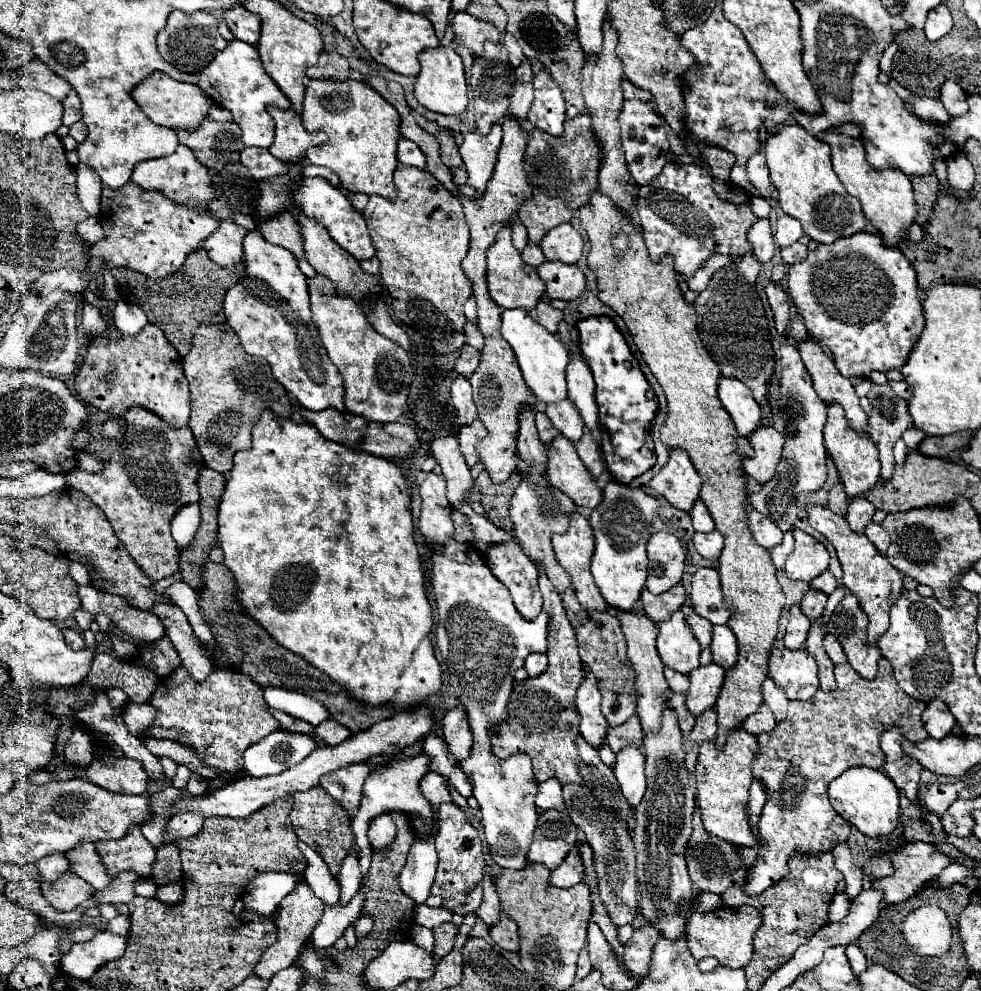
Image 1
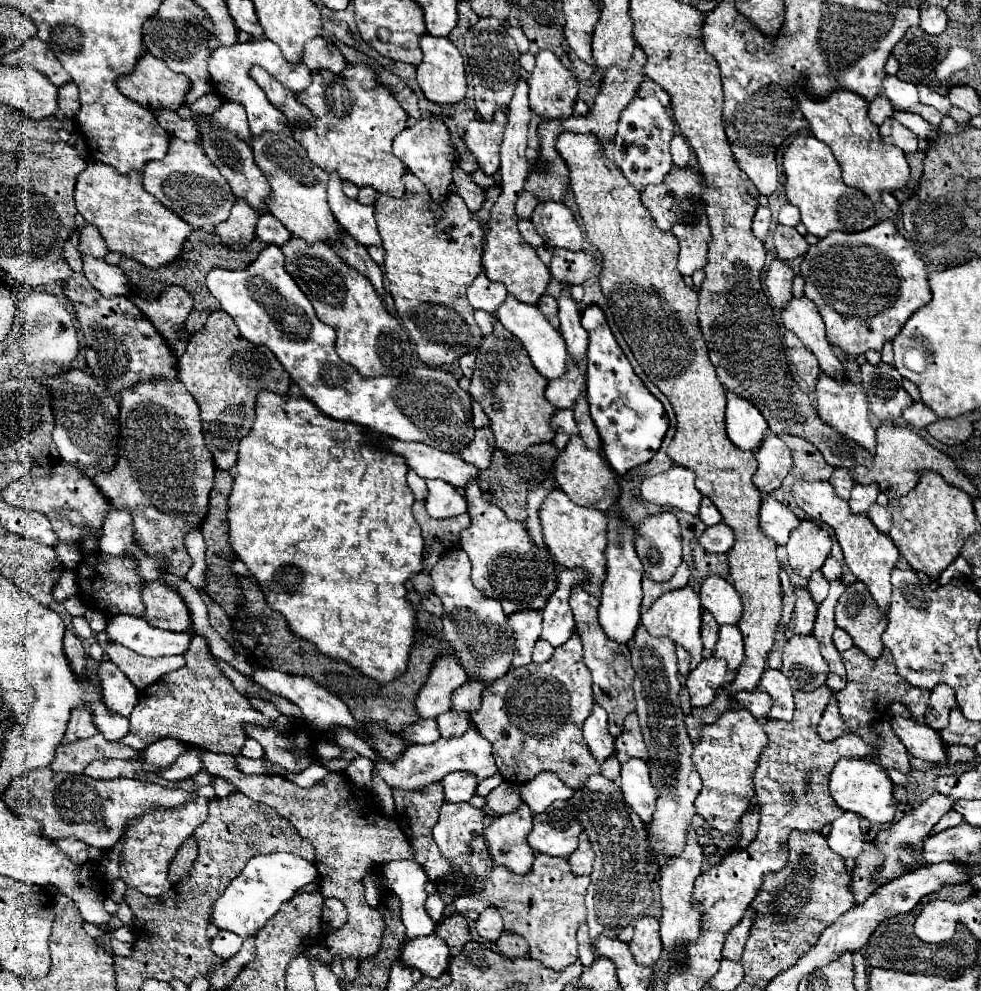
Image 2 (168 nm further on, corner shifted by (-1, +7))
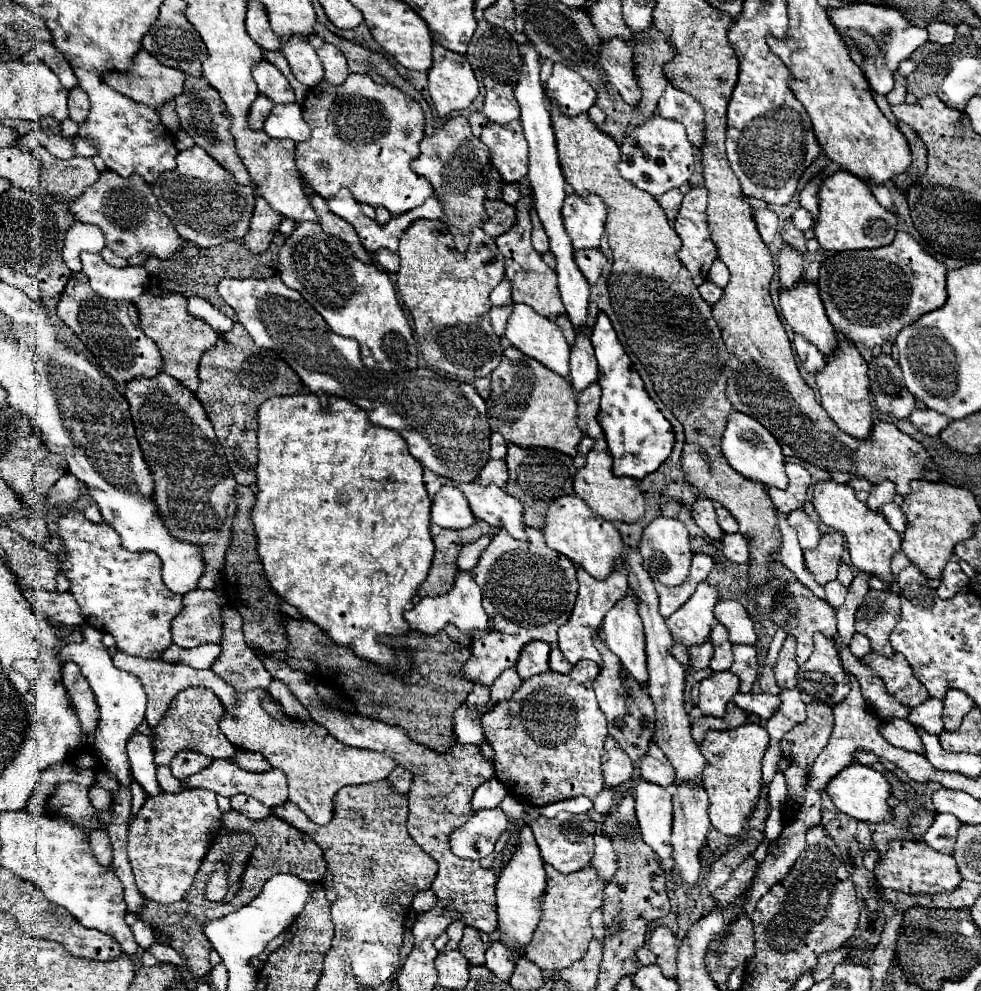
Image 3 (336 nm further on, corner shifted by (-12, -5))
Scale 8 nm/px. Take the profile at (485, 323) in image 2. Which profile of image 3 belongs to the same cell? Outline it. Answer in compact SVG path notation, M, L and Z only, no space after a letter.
M508 306L508 308L492 308L490 310L490 324L492 324L494 332L500 338L504 336L504 328L506 328L506 320L508 320L510 312L512 312L512 306Z

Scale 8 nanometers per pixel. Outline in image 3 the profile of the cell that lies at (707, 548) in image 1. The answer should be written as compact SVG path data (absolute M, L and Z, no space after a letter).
M724 534L722 538L722 554L730 562L748 562L750 552L748 552L748 540L742 534Z

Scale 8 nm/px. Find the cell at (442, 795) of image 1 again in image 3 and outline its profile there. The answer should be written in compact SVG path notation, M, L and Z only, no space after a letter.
M492 778L492 780L488 780L488 782L484 782L482 786L476 788L470 806L472 806L472 810L496 808L506 794L508 794L508 792L506 792L504 784L500 784L500 780L496 780L496 778Z

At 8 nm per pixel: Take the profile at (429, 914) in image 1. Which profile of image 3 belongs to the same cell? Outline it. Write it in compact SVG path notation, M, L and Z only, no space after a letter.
M544 864L544 868L548 886L544 896L540 898L542 918L538 928L534 930L532 940L524 946L524 956L538 964L540 970L556 972L584 958L592 940L592 928L588 924L588 918L594 910L602 906L602 890L606 882L596 876L596 870L592 866L586 866L572 874L560 874L550 864Z

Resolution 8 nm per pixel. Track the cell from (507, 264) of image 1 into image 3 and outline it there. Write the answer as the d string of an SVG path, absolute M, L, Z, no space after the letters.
M522 196L522 200L514 204L516 222L508 232L504 232L496 238L496 244L498 244L500 252L504 254L504 258L506 258L506 278L512 284L512 300L528 304L540 316L546 316L546 318L554 320L554 316L564 314L566 310L564 310L564 304L562 304L562 298L560 298L556 272L544 264L542 256L530 244L530 232L532 232L530 210L532 210L532 206L534 206L532 196Z

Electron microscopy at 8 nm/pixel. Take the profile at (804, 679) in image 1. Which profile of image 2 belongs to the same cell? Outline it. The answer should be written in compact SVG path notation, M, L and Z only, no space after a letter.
M793 636L783 650L781 672L789 678L793 690L811 692L825 684L829 668L813 636Z

